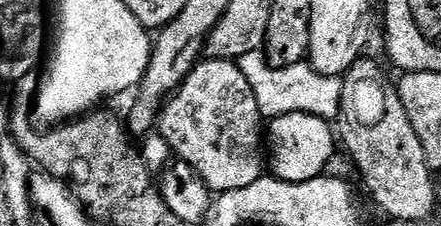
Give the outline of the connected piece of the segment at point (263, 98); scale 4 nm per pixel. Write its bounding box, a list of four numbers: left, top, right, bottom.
[237,50,343,120]

